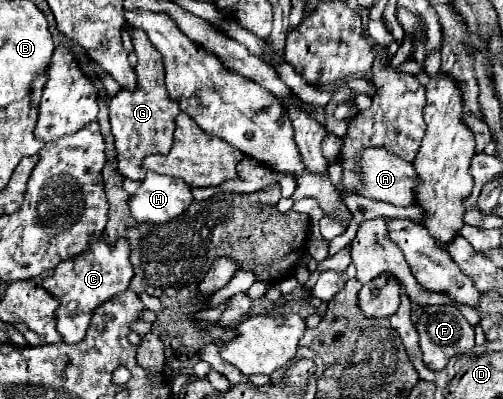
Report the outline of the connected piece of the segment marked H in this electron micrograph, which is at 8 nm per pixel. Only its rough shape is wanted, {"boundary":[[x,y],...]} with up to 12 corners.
{"boundary":[[148,172],[130,196],[138,222],[168,222],[192,204],[184,180]]}

